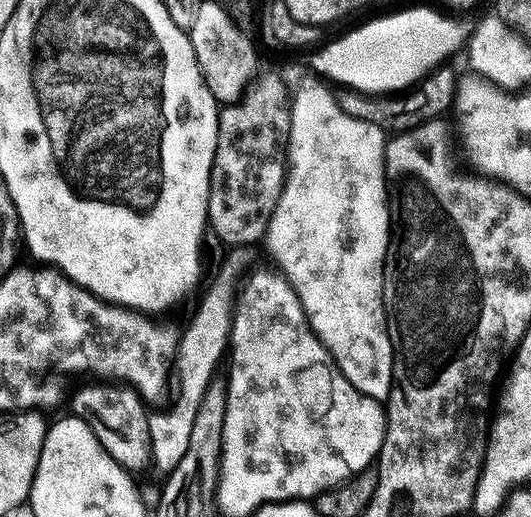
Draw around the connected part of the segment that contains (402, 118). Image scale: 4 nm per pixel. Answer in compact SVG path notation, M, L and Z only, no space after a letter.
M442 64L432 74L425 75L416 86L404 92L390 92L388 94L367 94L360 90L342 89L337 94L337 103L347 116L355 116L359 120L367 120L371 124L381 127L386 132L400 132L410 130L424 122L431 122L442 117L445 109L454 105L459 77L452 70L452 65Z

